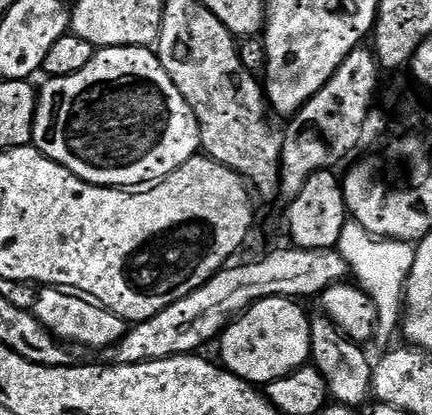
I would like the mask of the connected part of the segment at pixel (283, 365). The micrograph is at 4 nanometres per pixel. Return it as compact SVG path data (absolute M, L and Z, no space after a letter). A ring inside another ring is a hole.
M262 299L261 302L253 304L250 309L228 323L227 330L217 340L220 355L218 358L222 366L238 379L244 379L246 383L252 385L266 385L274 379L292 375L298 367L304 366L311 357L311 342L309 341L311 321L308 312L303 312L298 307L299 305L293 299Z

